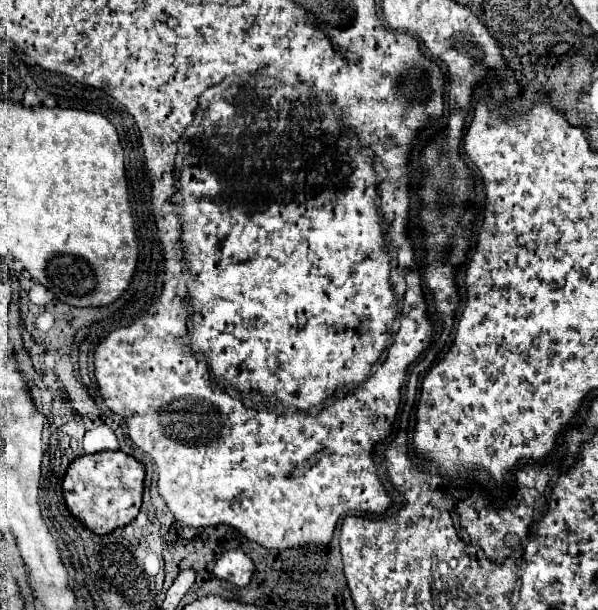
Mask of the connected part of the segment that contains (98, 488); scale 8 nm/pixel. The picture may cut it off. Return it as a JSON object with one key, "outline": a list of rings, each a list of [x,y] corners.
{"outline":[[[122,451],[76,457],[62,481],[62,493],[70,513],[96,535],[106,535],[118,527],[126,527],[140,511],[142,489],[144,465]]]}

